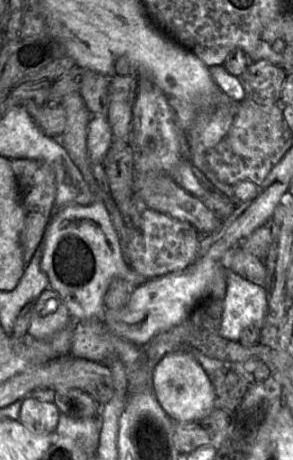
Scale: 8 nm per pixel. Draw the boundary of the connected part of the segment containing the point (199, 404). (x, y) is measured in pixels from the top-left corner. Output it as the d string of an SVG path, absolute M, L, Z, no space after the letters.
M187 351L167 354L153 372L153 391L167 415L174 422L199 421L217 404L215 390L201 364Z

